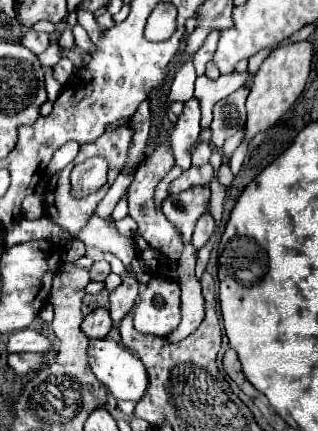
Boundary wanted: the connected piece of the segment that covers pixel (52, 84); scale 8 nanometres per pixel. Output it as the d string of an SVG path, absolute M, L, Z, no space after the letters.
M45 67L45 87L48 91L48 101L56 101L60 91L62 91L62 85L56 81L53 77L52 67Z

